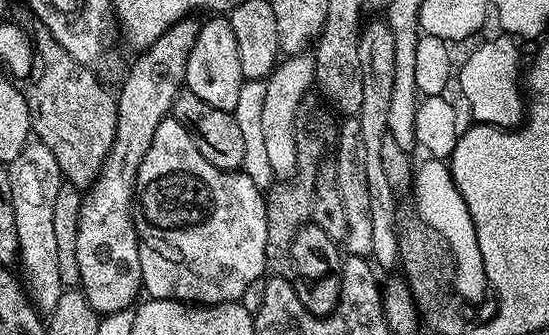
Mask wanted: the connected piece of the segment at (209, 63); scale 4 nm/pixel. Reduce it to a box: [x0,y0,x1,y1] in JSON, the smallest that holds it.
[186,17,245,113]

